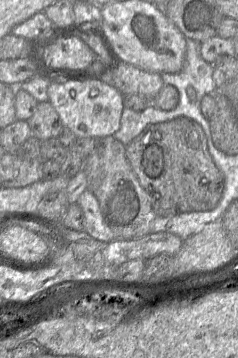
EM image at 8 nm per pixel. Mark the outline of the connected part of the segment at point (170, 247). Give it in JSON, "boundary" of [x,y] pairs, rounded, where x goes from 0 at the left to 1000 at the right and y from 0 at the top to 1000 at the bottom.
{"boundary":[[[685,648],[630,651],[555,670],[483,668],[445,679],[433,718],[471,743],[504,743],[563,723],[626,726],[676,709],[731,715],[765,679],[752,659]]]}

